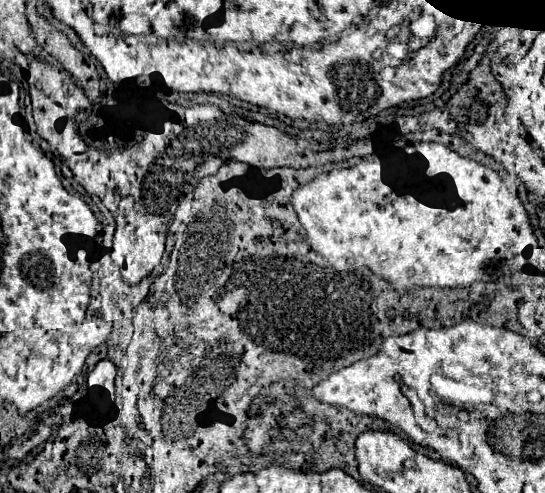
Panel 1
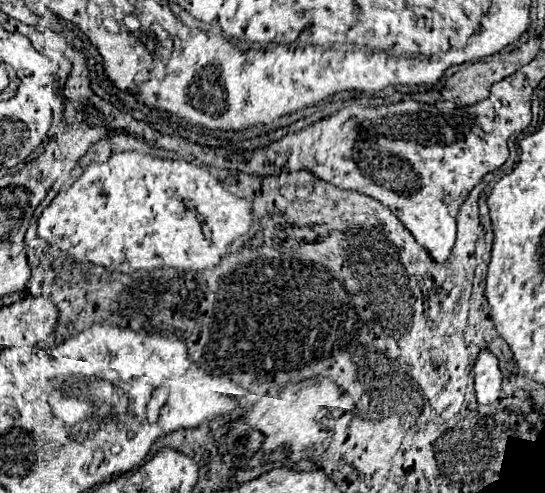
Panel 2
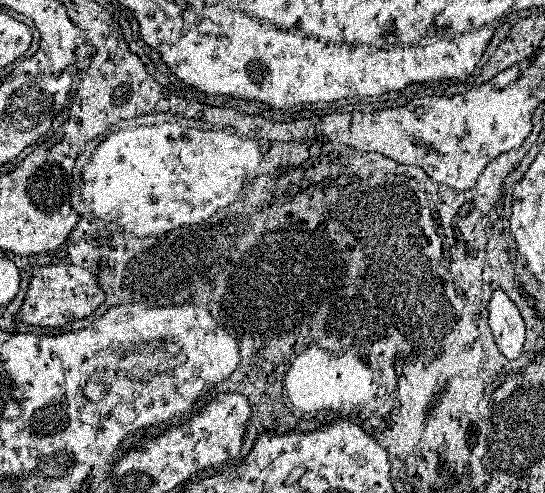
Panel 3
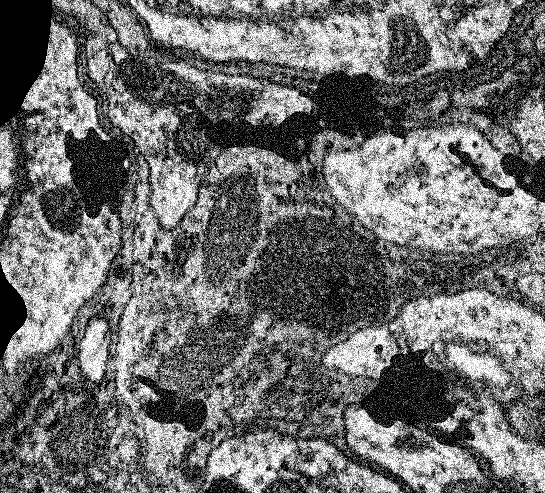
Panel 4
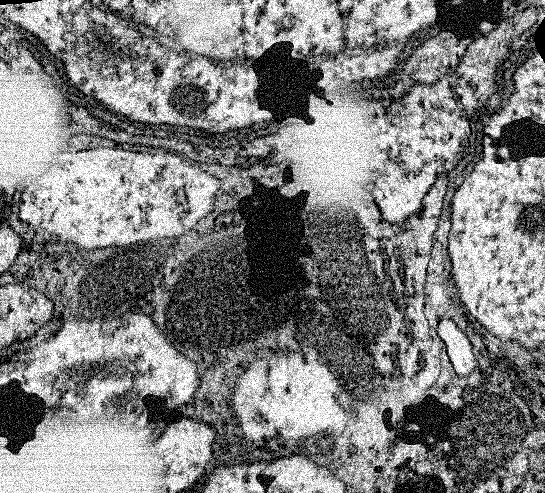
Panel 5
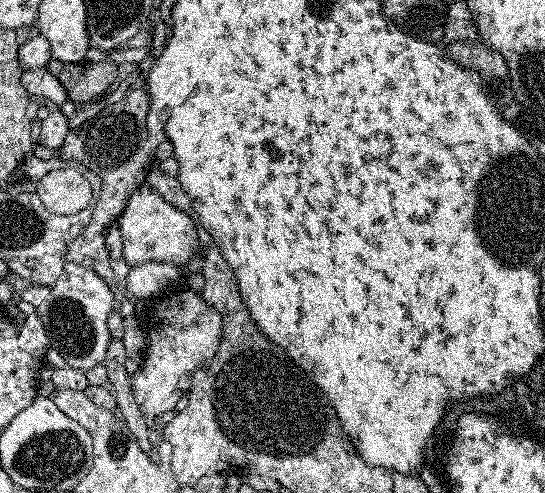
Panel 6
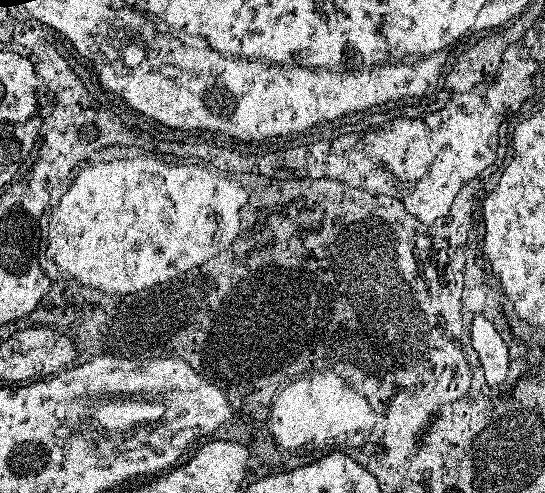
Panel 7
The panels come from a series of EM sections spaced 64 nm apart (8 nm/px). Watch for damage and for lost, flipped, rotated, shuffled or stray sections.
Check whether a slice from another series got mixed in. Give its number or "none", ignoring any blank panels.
6

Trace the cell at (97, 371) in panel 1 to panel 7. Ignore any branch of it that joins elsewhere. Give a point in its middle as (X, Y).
(493, 355)

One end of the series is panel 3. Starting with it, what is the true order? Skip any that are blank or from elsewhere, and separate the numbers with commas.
3, 7, 5, 2, 4, 1

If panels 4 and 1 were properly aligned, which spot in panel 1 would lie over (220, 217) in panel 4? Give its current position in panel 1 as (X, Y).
(186, 257)

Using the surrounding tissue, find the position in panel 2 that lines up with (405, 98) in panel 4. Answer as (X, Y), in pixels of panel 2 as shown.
(195, 134)

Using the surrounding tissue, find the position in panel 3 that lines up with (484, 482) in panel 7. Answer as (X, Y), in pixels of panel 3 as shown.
(498, 457)

